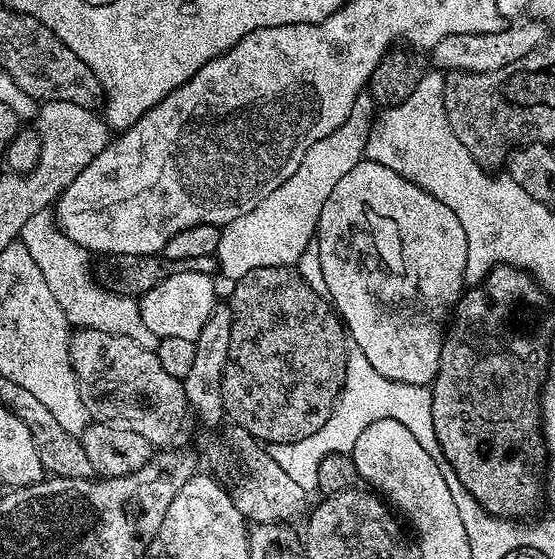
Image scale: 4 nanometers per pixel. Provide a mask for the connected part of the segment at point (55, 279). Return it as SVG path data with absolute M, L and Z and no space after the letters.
M49 210L38 211L32 217L28 217L20 236L20 242L28 249L28 253L32 253L32 261L36 261L40 273L44 273L44 282L52 292L52 297L56 297L60 309L64 309L66 320L70 322L71 328L87 327L88 329L100 329L104 333L113 335L127 335L132 337L132 341L144 345L144 349L152 351L157 348L159 337L156 333L152 333L152 329L148 329L148 325L144 325L138 308L138 299L129 295L118 295L115 291L109 291L107 287L103 287L92 270L92 263L90 267L91 252L87 251L85 247L81 247L76 241L69 239L60 230L55 216Z

